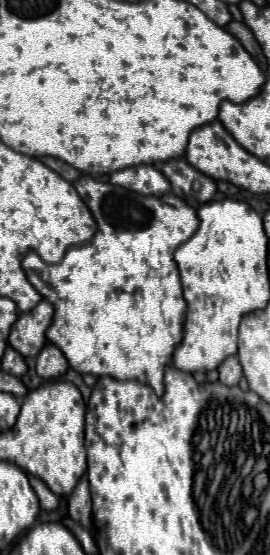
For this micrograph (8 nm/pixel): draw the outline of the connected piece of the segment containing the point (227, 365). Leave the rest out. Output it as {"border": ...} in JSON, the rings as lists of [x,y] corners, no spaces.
{"border":[[[229,356],[217,370],[219,370],[219,382],[229,384],[229,386],[239,384],[239,380],[243,376],[243,370],[241,370],[241,364],[239,364],[237,356]]]}

